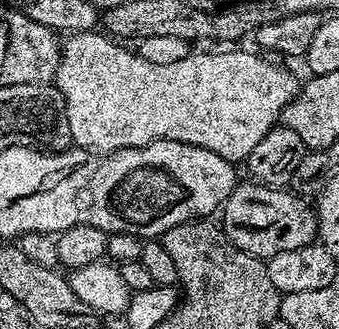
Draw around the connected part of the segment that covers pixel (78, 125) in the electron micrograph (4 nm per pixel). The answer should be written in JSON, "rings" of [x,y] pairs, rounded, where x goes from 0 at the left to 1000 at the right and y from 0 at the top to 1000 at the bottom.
{"rings":[[[298,94],[218,100],[189,116],[162,255],[192,295],[198,386],[209,386],[218,444],[301,468],[333,465],[345,453],[407,453],[448,429],[537,429],[540,435],[563,435],[575,447],[599,447],[611,459],[634,459],[634,471],[673,489],[720,492],[732,480],[740,447],[752,447],[752,435],[764,435],[764,422],[776,422],[776,410],[788,410],[788,398],[799,398],[805,383],[826,371],[835,325],[847,325],[847,313],[858,313],[858,301],[882,267],[882,243],[876,246],[870,225],[850,222],[847,213],[826,210],[823,201],[802,198],[799,188],[779,185],[770,173],[755,173],[755,167],[770,170],[755,158],[746,158],[749,164],[720,161],[717,152],[699,149],[711,143],[678,146],[687,149],[678,161],[581,161],[581,155],[569,155],[555,173],[528,179],[528,191],[434,191],[434,179],[413,173],[389,146],[366,149],[357,137],[366,134],[348,131],[336,116]]]}

